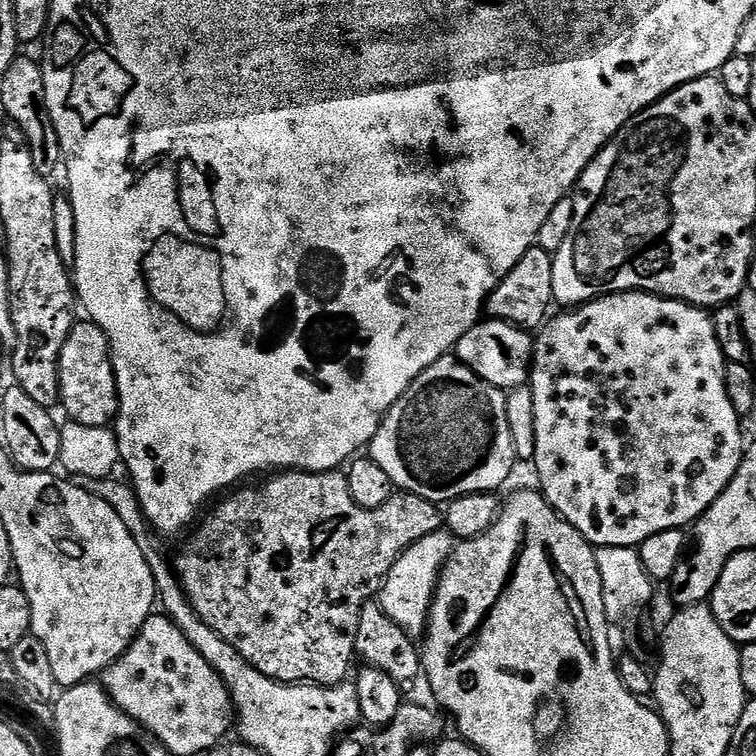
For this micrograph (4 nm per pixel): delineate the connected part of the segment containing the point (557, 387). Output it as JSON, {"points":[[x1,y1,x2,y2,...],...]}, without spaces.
{"points":[[650,292,599,296,588,304,561,313,561,316,553,315,539,329,532,353,530,387,534,394,534,467,540,479,539,491,548,500,548,505,596,548,636,548,663,531,684,530,687,524,688,527,695,525,704,511,726,490,744,461,746,451,746,439,740,433,742,417,735,412,728,393,729,363,724,359,724,351,716,337,712,316,703,308,695,308,681,300,668,300,665,296,654,296]]}

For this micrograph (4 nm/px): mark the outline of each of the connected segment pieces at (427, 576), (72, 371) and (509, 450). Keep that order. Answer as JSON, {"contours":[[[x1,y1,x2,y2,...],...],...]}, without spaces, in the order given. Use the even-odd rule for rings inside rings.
{"contours":[[[447,530,426,534,426,538,414,542,414,546,410,546,396,559,394,566,382,581,378,593,380,607,387,616,394,618,394,622,398,622,398,626,402,626,402,630,409,632,414,638,425,635,428,613,432,611,440,572,443,571,445,562,452,557,453,547,454,537]],[[87,318,81,319,73,326,62,348,60,355,60,404,68,411,67,419,69,421,82,426,98,426,99,428,109,427,115,421,116,414,120,410,118,386,112,365,112,347,108,344,104,331]],[[455,355,444,356,438,362,434,362,407,390,398,398,396,405,384,416,384,421,380,424,379,430,374,434,370,445,370,459,378,462,386,474,390,474,390,482,400,492,413,492,415,496,421,496,437,506,447,505,449,500,457,500,466,494,478,494,479,492,495,493,496,488,500,488,512,476,512,467,518,464,516,451,514,450,514,438,510,438,510,422,506,419,506,406,508,405,508,392,498,386,490,386,474,370,470,370,462,361,456,359]]]}

